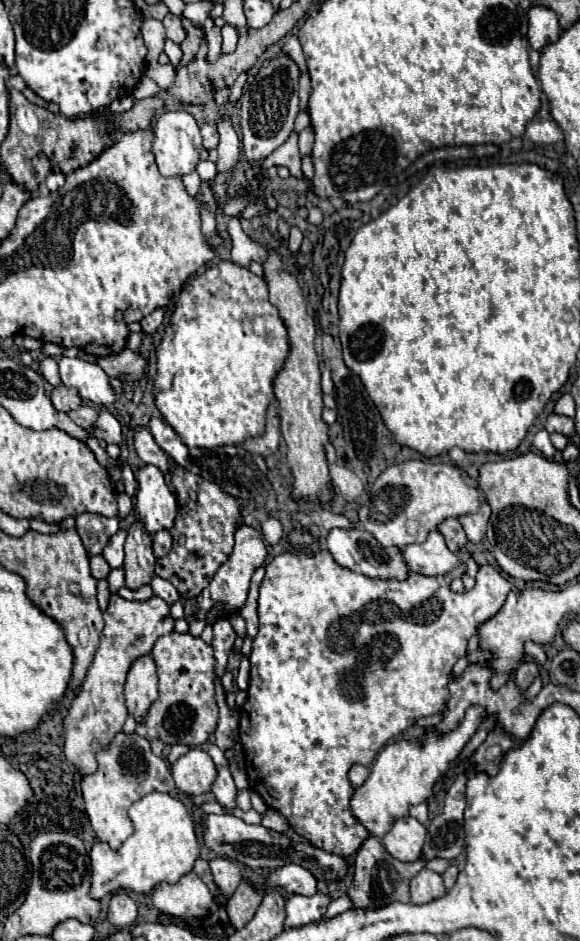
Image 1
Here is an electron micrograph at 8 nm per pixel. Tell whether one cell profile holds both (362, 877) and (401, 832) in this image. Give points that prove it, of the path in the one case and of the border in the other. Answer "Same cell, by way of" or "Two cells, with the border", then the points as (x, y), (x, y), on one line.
Two cells, with the border (382, 839), (387, 852), (393, 858), (405, 862), (414, 862), (420, 859)

